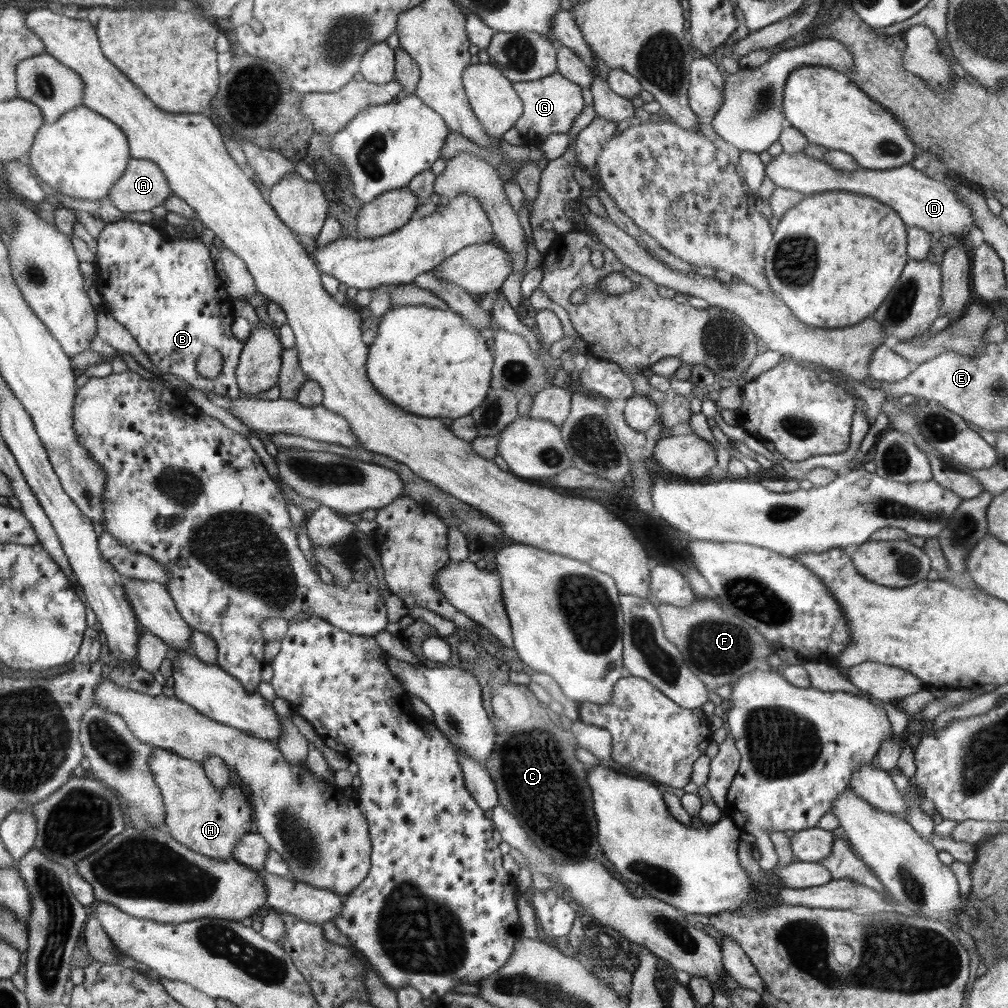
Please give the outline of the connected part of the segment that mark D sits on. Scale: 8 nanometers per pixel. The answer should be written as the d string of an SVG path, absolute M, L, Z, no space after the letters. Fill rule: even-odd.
M783 152L772 157L774 159L765 165L765 176L773 180L777 187L794 189L806 196L826 191L846 191L874 197L894 208L905 225L918 227L931 235L939 231L968 241L969 232L975 226L971 208L947 184L928 178L912 165L881 171L859 167L850 172L832 168L827 162L810 158L803 152Z

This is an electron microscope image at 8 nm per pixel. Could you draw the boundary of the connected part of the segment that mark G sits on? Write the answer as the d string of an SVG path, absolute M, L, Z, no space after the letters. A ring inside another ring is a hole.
M558 71L538 80L513 82L513 87L523 102L522 116L516 120L516 125L513 128L518 130L527 146L538 146L548 138L549 134L569 133L575 118L585 107L581 86L568 80Z

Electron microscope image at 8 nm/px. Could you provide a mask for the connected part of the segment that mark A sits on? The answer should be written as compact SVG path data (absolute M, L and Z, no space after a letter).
M131 158L108 198L122 212L148 212L173 194L163 170L151 160Z

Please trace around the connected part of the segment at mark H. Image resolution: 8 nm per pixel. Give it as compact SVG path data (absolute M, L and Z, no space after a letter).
M154 747L148 764L162 793L166 809L165 830L169 836L193 852L221 861L230 859L234 848L238 848L242 838L250 834L254 821L246 788L229 784L224 790L217 790L206 776L202 763L165 748Z

